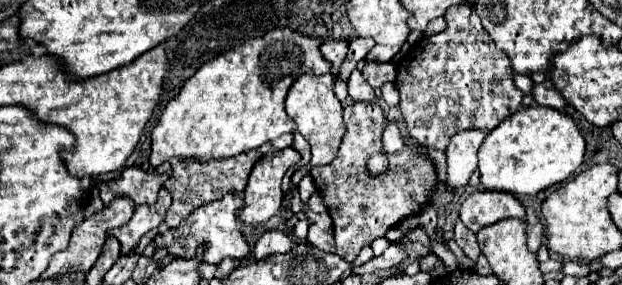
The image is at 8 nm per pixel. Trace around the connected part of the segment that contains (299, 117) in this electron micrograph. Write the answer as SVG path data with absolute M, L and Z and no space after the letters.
M302 74L292 86L286 96L286 114L296 122L298 132L304 136L304 140L312 148L312 166L322 166L330 164L336 158L336 152L340 148L342 136L346 132L346 124L342 120L342 104L334 94L334 76L322 74Z

